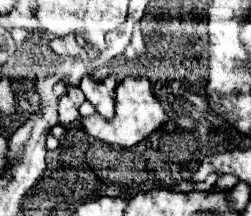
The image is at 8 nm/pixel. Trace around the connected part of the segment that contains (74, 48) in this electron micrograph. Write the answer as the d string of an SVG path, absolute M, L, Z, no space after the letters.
M74 34L62 38L56 38L50 44L52 50L60 56L70 55L80 58L83 62L88 61L88 56L85 49L80 46Z

